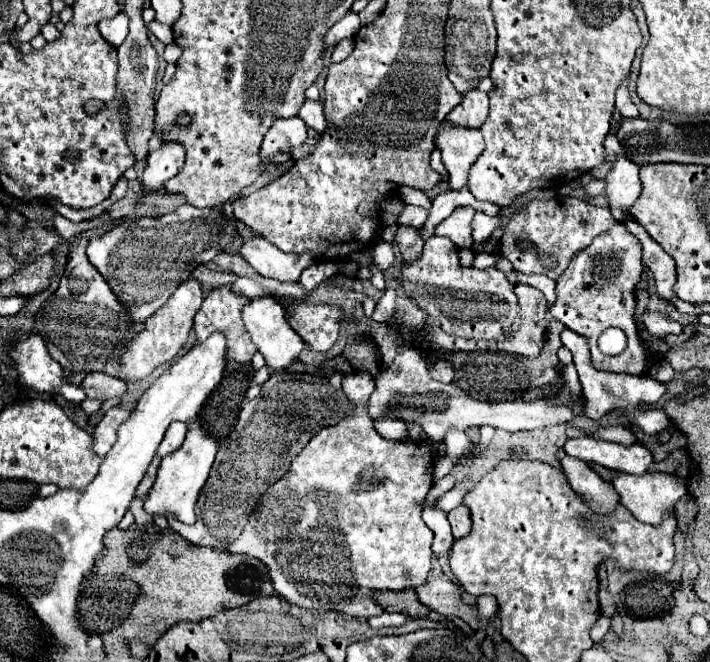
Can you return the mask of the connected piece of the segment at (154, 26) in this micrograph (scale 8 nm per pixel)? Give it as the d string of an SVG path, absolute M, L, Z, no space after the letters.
M151 22L149 24L151 32L163 42L163 44L169 44L173 42L173 32L171 32L171 26L165 26L165 24L157 24L157 22Z

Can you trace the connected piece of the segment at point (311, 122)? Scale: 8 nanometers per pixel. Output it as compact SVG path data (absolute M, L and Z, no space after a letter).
M307 98L303 102L303 108L299 110L299 118L303 118L305 124L319 134L327 128L327 122L325 122L325 116L323 116L323 104L317 102L317 100Z

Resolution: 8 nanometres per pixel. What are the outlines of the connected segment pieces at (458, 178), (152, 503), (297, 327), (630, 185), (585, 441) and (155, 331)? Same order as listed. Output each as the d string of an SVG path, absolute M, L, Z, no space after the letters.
M441 124L435 144L443 154L443 164L449 172L449 186L451 188L465 188L469 168L475 164L479 154L485 148L483 136L479 130L469 128L455 128Z
M193 422L187 436L185 436L183 446L161 460L157 480L155 480L153 488L149 490L149 494L147 494L143 510L147 510L147 514L151 514L151 516L177 518L183 524L195 524L193 508L195 508L199 490L203 488L203 484L209 476L209 470L213 466L217 448L219 448L219 442L215 438L207 436L199 422Z
M295 302L285 308L287 322L315 352L327 352L339 336L339 324L343 320L341 308L329 304Z
M617 156L605 180L606 196L613 217L618 221L626 220L629 216L629 206L641 194L639 166L627 160L625 156Z
M579 436L569 438L563 446L563 450L579 460L595 462L611 470L621 470L629 474L645 474L649 464L653 462L653 456L647 446L633 444L623 446L607 440L599 440L593 436Z
M195 280L183 282L173 292L173 296L153 316L147 318L145 328L141 332L135 332L133 340L125 346L125 352L121 356L121 376L119 378L139 380L143 376L149 376L159 364L173 360L189 338L189 330L193 328L193 316L197 314L201 302L203 302L201 284Z

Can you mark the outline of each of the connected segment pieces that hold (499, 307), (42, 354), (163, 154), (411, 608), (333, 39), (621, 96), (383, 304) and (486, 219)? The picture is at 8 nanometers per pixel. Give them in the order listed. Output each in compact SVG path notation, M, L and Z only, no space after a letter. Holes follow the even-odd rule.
M431 236L425 242L423 256L409 266L401 266L399 276L399 290L419 308L423 308L431 318L435 318L447 334L453 336L493 340L507 332L507 328L511 328L519 312L517 296L513 294L507 276L493 266L485 270L461 268L457 258L457 246L445 236ZM481 292L489 292L491 298L483 298Z
M31 334L11 348L11 358L17 362L19 382L37 392L59 392L71 402L85 400L85 390L65 384L63 368L49 356L39 334Z
M163 142L157 150L149 154L147 168L143 172L143 182L147 188L157 188L165 184L169 178L181 172L185 162L185 152L181 144Z
M405 588L399 592L391 592L391 590L381 590L375 592L375 602L387 610L387 612L401 612L401 614L409 614L413 618L429 618L429 620L445 620L441 618L435 610L427 608L425 604L419 602L419 598L415 596L413 588Z
M349 10L347 16L343 16L343 18L327 32L325 44L331 48L331 46L335 46L339 40L343 40L343 38L355 38L355 32L359 32L359 28L361 28L359 16L357 16L353 10Z
M617 88L617 104L615 106L621 112L621 116L627 116L627 118L639 116L635 104L631 102L631 96L629 96L629 90L627 88Z
M387 288L385 294L381 296L381 300L375 306L373 312L373 320L389 320L395 314L395 298L397 298L397 290L395 288Z
M477 212L473 218L473 240L475 242L485 242L491 232L497 228L499 216L487 216L483 212Z

